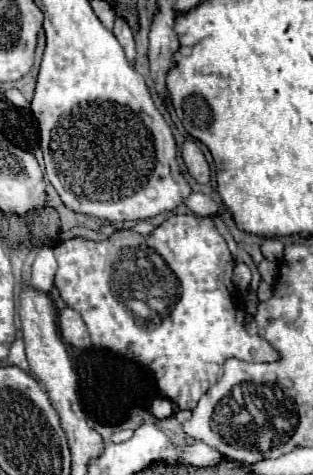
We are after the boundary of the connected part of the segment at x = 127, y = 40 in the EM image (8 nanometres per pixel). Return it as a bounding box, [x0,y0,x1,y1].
[114,16,136,62]

